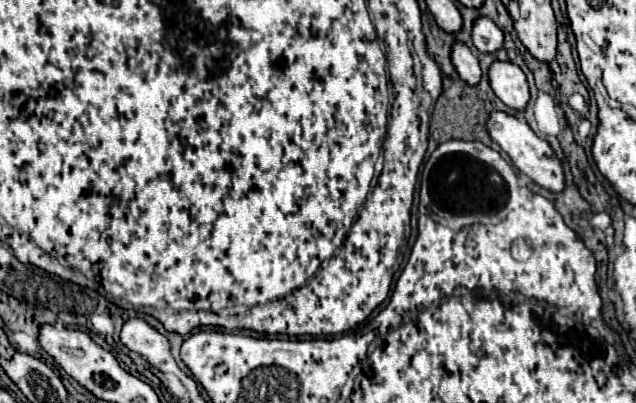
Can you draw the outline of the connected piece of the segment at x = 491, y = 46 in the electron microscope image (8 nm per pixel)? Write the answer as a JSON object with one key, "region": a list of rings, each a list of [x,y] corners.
{"region":[[[480,17],[472,29],[472,41],[480,53],[496,53],[504,47],[504,33],[494,21]]]}

